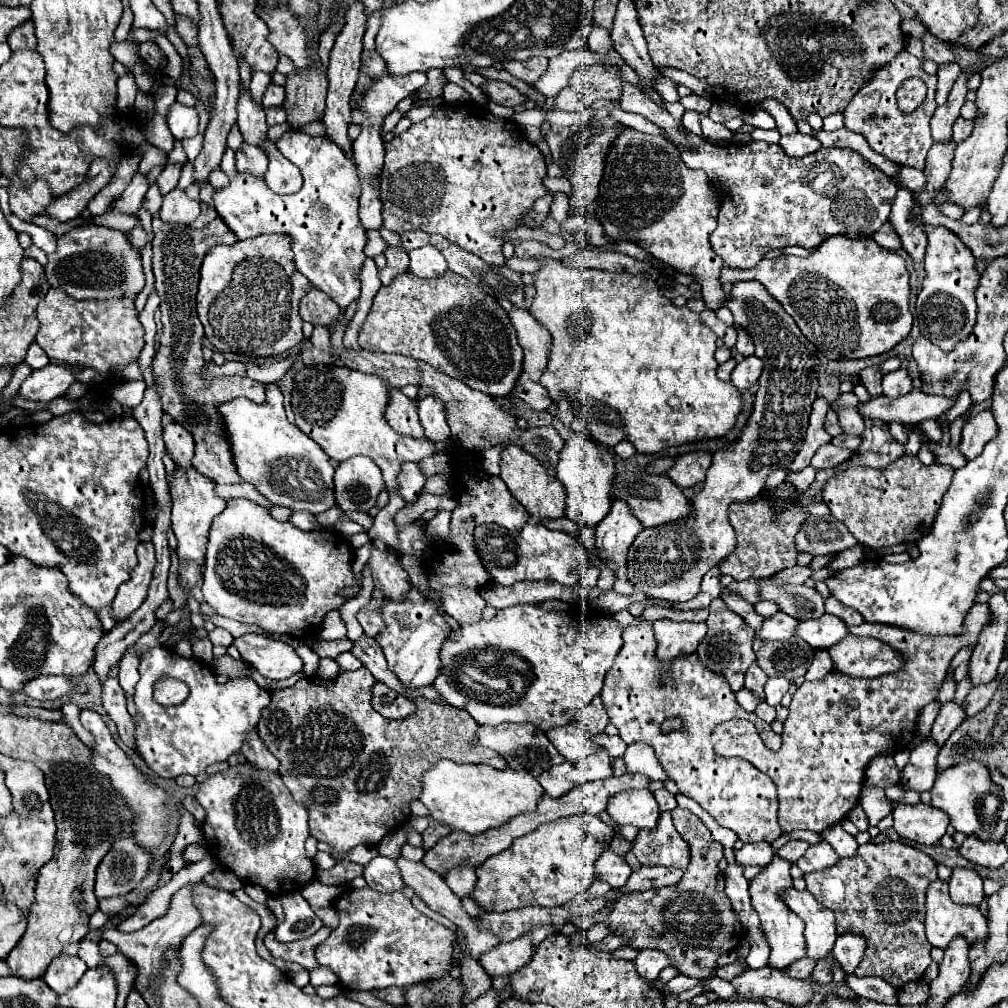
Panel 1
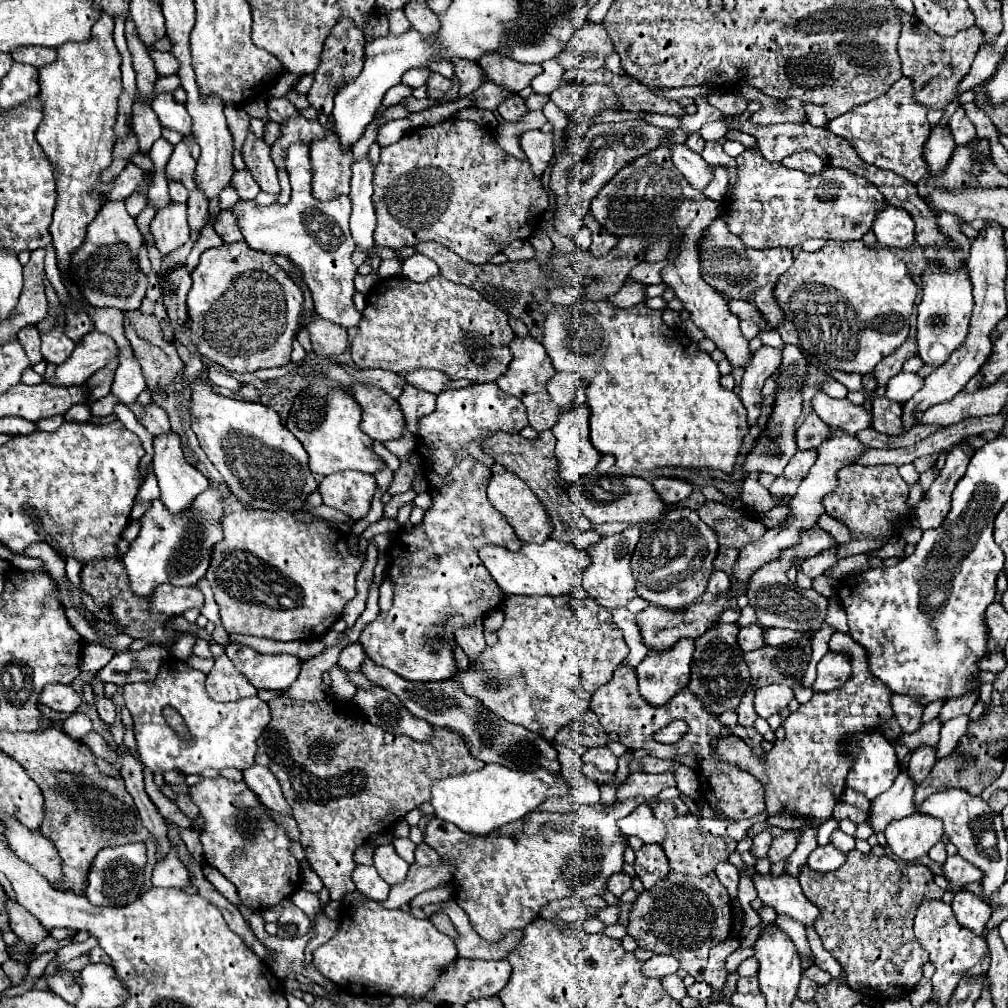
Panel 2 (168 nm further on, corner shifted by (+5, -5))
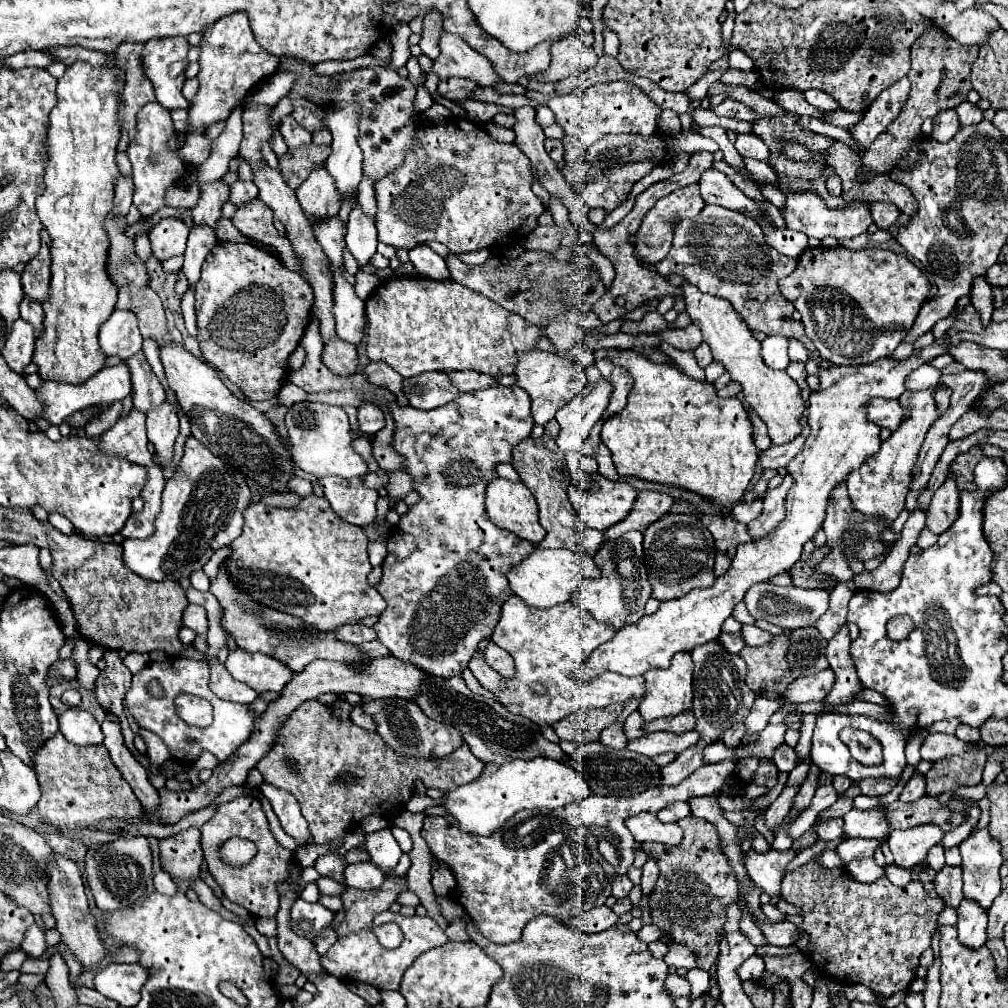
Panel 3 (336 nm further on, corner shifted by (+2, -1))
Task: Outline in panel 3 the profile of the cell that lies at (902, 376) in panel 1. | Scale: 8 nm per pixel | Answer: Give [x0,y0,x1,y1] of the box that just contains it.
[904,364,940,390]

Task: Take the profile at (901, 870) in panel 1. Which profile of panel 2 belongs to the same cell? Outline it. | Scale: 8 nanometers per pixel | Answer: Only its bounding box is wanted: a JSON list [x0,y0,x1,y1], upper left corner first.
[799,850,945,998]

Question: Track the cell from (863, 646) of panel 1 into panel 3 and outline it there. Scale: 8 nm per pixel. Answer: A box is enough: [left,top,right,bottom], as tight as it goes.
[786,668,836,702]

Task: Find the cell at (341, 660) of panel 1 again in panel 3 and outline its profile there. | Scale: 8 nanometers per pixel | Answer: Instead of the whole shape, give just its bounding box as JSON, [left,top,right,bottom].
[358,640,388,658]

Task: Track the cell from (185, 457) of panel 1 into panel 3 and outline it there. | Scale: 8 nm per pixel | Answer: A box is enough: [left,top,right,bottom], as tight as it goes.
[128,352,166,414]

